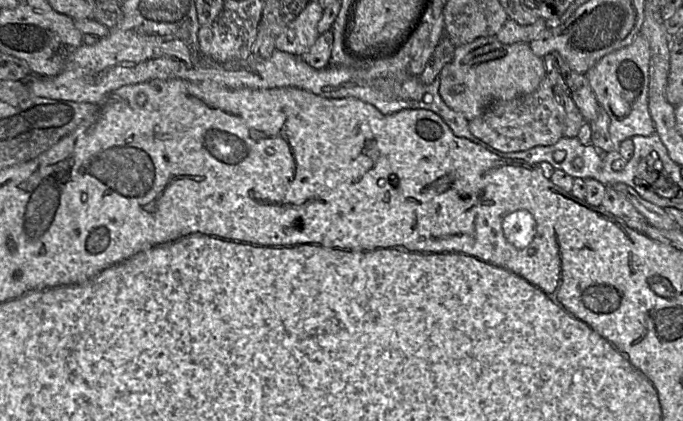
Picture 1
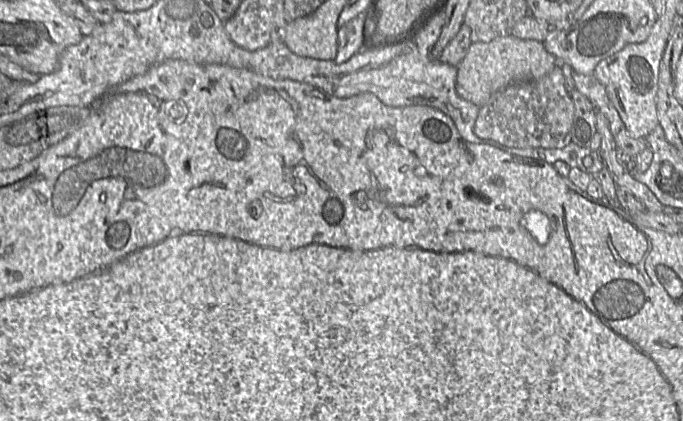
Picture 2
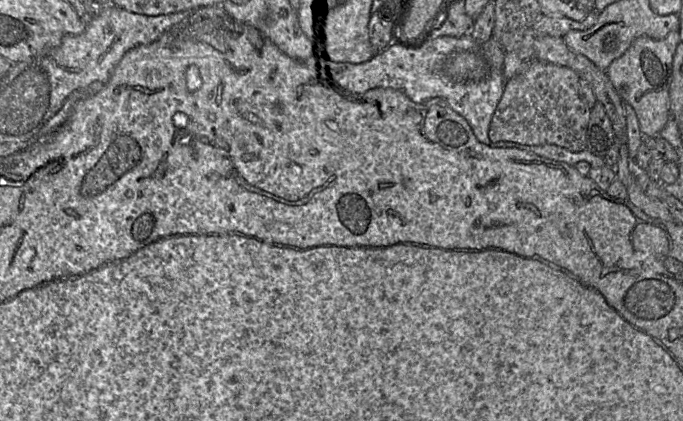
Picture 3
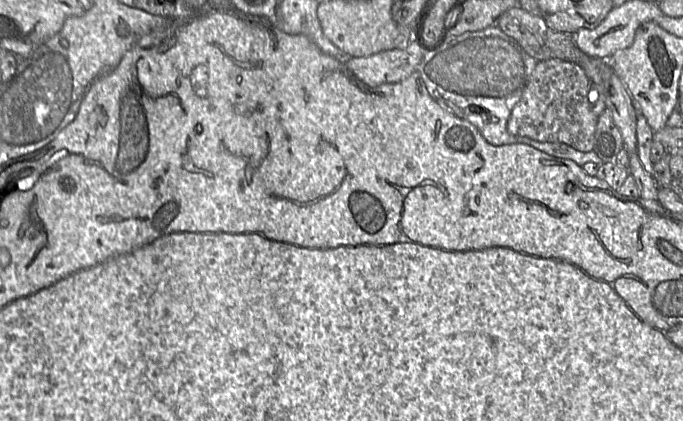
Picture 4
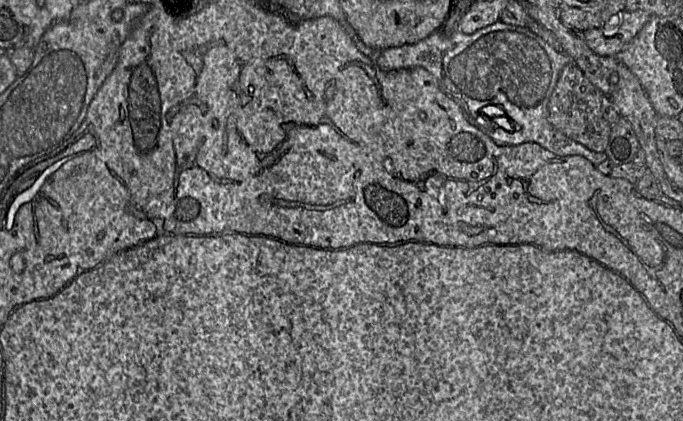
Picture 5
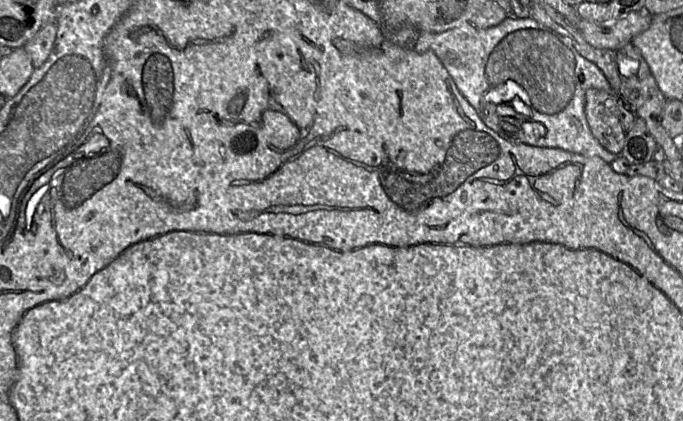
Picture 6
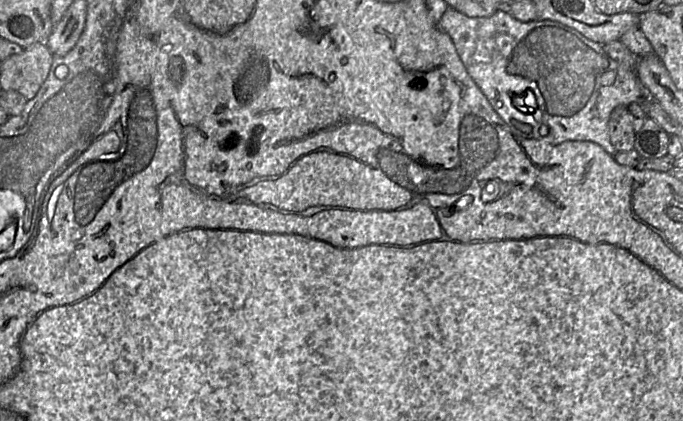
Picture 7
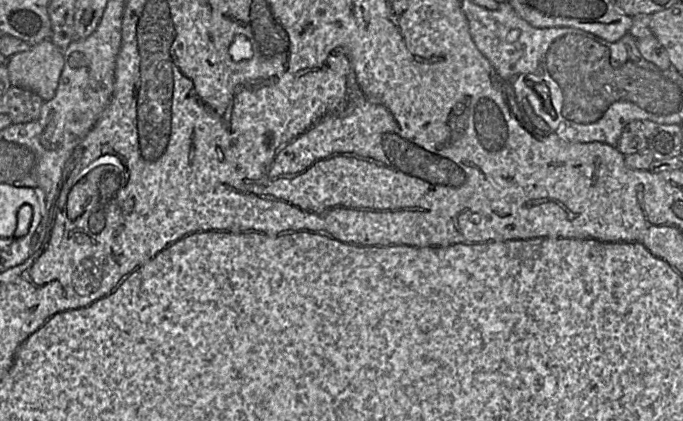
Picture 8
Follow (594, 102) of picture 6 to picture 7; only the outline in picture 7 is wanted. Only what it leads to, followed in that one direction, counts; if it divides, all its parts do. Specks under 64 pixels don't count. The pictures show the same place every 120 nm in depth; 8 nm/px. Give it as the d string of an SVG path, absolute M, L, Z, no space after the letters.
M632 103L628 107L619 106L612 111L608 122L608 133L611 144L617 152L634 150L636 133L642 128L646 118L645 110L639 103Z

